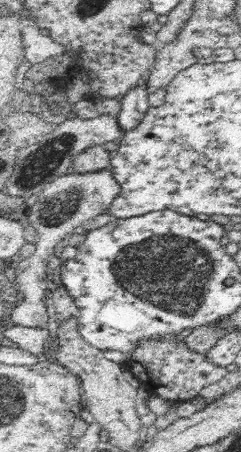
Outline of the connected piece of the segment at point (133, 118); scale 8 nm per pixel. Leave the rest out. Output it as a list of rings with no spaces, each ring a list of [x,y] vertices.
[[[142,79],[121,100],[121,110],[117,114],[117,122],[124,132],[132,131],[140,123],[143,115],[148,111],[147,85]]]

